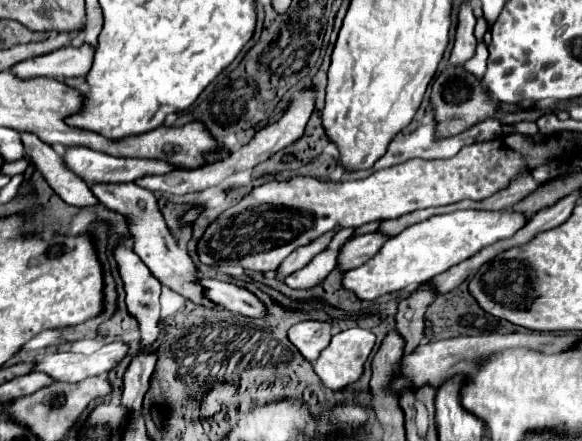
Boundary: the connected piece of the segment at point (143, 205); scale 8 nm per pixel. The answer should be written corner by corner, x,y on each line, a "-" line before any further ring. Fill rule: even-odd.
94,184
90,188
94,190
94,196
106,208
128,216
130,232
132,232
132,240
134,240
134,252
142,258
142,262
150,268
150,272
162,284
166,284
174,292
186,296
188,300
192,300
198,306
218,308
218,304
210,304
210,300
206,300
206,296
202,292
202,284
198,284
198,280
202,280
202,276
198,272
198,266
190,258
188,250
180,248
176,244
176,240
172,238
172,234
166,228
166,222
164,222
160,210
158,210
158,202
156,202
152,192
148,192
144,188
138,188
136,184

